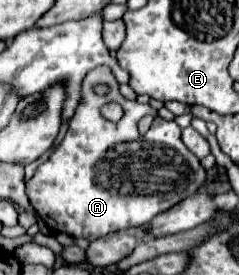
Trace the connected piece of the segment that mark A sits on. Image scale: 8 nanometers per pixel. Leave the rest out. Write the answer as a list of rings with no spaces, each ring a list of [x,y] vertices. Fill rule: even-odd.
[[[97,66],[83,78],[81,102],[69,120],[61,146],[27,182],[27,196],[33,210],[53,232],[97,240],[109,232],[145,226],[153,216],[193,196],[205,184],[207,172],[199,158],[181,142],[181,128],[175,122],[155,114],[149,132],[139,134],[137,122],[151,112],[153,108],[149,104],[121,96],[119,82],[107,66]],[[97,82],[109,84],[111,90],[107,96],[93,92]],[[105,102],[119,102],[125,116],[119,122],[109,122],[101,114]]]

